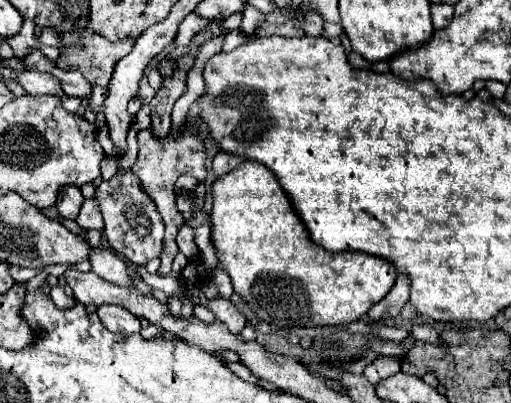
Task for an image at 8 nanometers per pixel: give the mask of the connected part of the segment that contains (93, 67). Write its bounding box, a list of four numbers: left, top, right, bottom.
[56,32,132,88]

